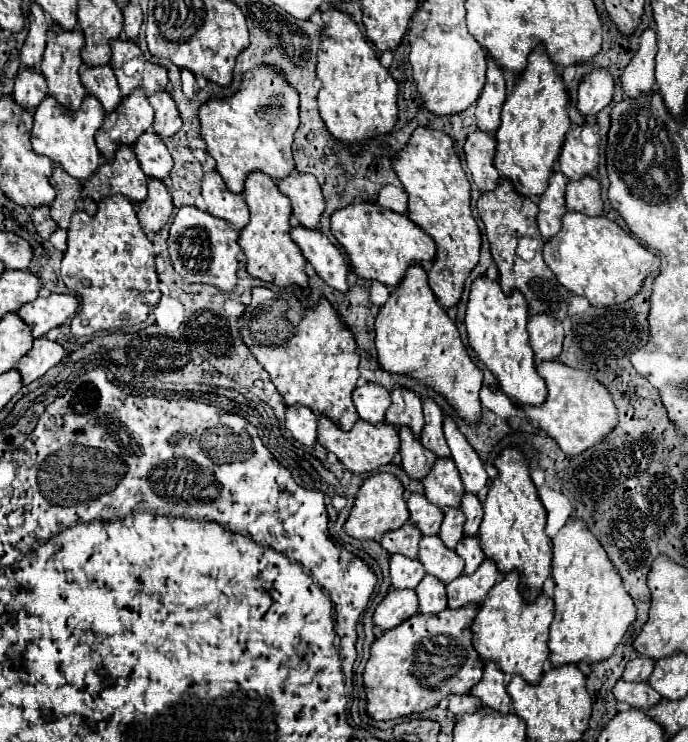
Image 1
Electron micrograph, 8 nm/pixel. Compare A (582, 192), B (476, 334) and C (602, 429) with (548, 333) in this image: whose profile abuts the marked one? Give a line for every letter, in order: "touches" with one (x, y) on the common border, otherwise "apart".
A: apart
B: touches (529, 340)
C: touches (546, 360)

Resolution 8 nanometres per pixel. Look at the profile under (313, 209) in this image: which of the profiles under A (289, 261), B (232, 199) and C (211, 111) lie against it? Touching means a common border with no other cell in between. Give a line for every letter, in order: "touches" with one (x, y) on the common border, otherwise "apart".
A: touches (287, 198)
B: apart
C: touches (286, 175)

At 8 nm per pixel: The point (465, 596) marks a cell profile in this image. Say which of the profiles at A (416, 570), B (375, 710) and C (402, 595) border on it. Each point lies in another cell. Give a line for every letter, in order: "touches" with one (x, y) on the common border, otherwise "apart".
A: apart
B: touches (463, 605)
C: apart

